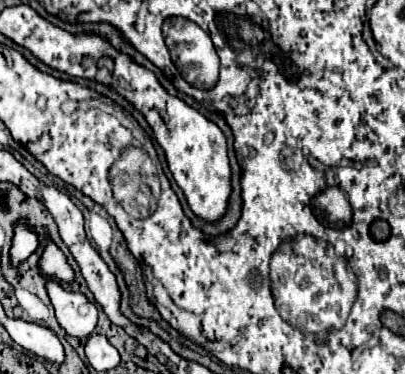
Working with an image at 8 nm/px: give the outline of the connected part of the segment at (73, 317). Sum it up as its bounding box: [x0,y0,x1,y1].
[45,279,97,337]

